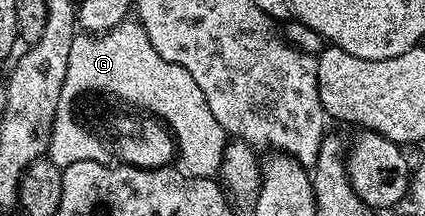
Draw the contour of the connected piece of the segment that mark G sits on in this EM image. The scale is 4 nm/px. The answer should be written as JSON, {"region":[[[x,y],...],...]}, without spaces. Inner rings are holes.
{"region":[[[135,19],[122,21],[117,28],[104,33],[76,36],[75,42],[69,47],[69,71],[65,71],[65,83],[61,86],[61,99],[57,102],[57,115],[53,119],[51,142],[47,148],[49,160],[53,164],[62,167],[69,163],[104,160],[104,138],[100,134],[91,134],[90,131],[81,127],[72,119],[70,113],[71,100],[75,94],[83,97],[84,94],[91,93],[93,88],[159,118],[171,130],[177,142],[177,153],[181,161],[183,157],[181,165],[187,176],[214,178],[222,170],[223,152],[227,146],[229,134],[223,130],[221,123],[217,123],[213,111],[209,111],[209,103],[205,103],[205,95],[201,95],[201,87],[197,87],[193,75],[189,75],[185,67],[177,67],[177,63],[169,63],[169,59],[161,59],[153,43],[149,43],[149,35],[145,35],[143,26]]]}

